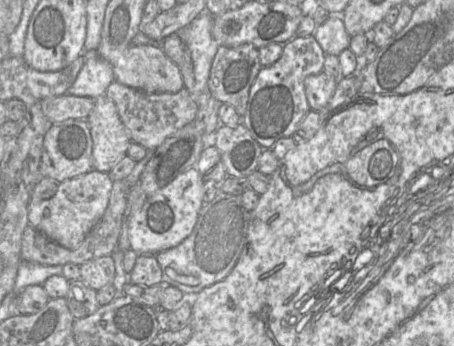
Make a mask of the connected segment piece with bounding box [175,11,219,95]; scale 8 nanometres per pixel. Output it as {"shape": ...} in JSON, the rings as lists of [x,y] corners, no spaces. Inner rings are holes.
{"shape":[[[204,11],[175,34],[185,44],[193,64],[197,94],[208,92],[211,65],[219,48],[212,36],[214,15]]]}

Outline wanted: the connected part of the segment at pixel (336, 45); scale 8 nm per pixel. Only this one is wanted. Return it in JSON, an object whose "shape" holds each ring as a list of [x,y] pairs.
{"shape":[[[332,17],[316,27],[313,37],[325,54],[338,56],[349,48],[350,36],[341,17]]]}

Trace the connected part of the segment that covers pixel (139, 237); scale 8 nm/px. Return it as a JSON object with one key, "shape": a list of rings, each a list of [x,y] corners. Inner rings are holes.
{"shape":[[[196,167],[177,175],[170,183],[147,196],[142,207],[132,216],[128,237],[130,249],[138,254],[157,254],[185,240],[193,231],[203,202],[204,180]]]}

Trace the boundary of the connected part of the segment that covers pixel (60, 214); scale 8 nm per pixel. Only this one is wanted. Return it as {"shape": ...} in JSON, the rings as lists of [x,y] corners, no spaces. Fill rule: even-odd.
{"shape":[[[94,169],[61,181],[55,195],[51,198],[38,203],[32,203],[30,200],[29,224],[61,246],[75,249],[102,218],[109,203],[112,187],[113,181],[109,173]]]}

